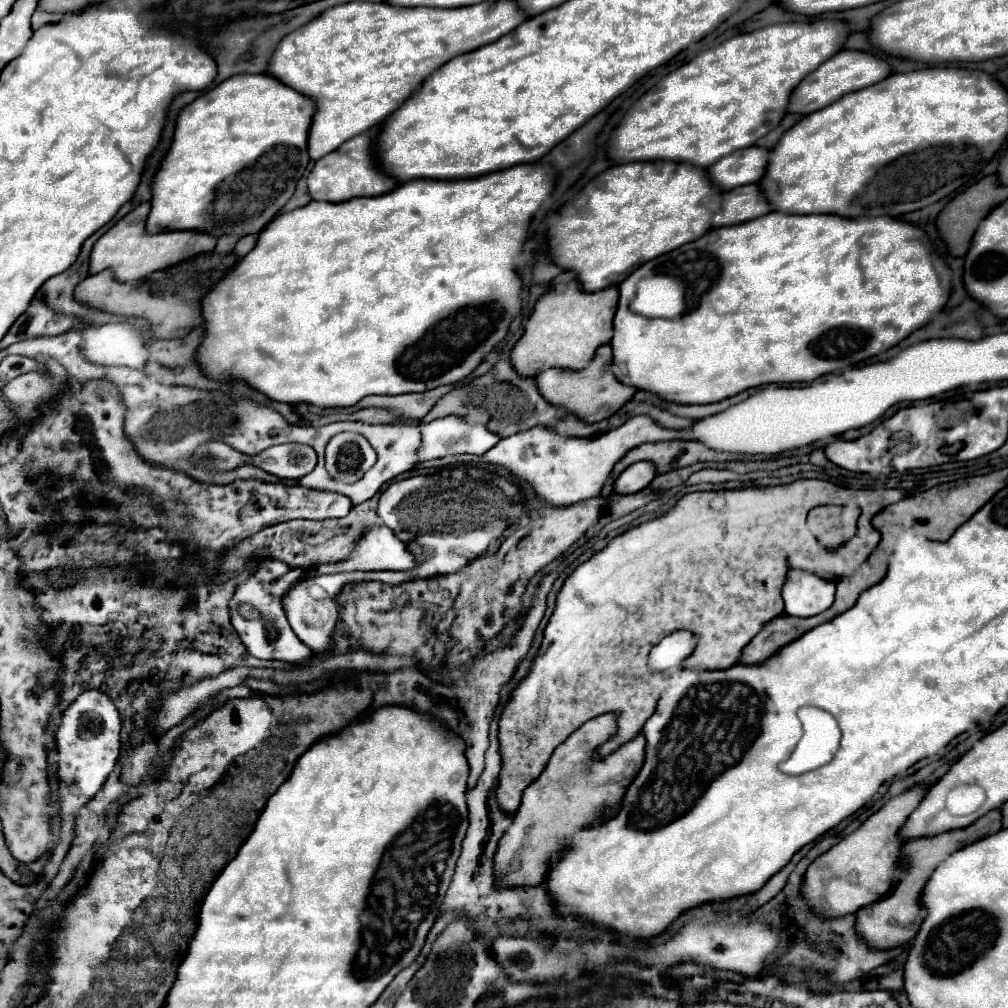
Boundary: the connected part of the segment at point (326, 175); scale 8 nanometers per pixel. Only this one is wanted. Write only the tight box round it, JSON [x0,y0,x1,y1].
[307,126,397,202]

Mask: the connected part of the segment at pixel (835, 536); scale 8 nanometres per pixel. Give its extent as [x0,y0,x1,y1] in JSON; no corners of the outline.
[807,506,857,548]

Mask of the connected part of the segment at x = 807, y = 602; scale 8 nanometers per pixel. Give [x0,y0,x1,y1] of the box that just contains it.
[783,570,835,616]

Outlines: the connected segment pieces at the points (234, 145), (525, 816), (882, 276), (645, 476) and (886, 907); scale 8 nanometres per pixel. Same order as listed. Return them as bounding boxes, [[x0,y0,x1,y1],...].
[[147,74,311,238],[493,714,645,888],[611,212,951,404],[613,462,655,494],[855,810,1001,950]]

